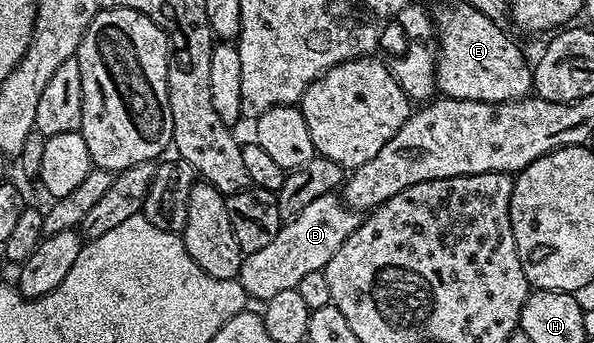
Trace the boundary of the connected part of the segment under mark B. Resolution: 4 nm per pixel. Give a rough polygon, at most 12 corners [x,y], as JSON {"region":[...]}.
{"region":[[336,193],[242,257],[253,300],[296,290],[355,232],[358,211]]}

